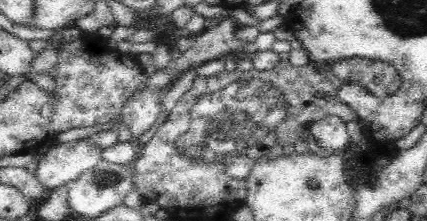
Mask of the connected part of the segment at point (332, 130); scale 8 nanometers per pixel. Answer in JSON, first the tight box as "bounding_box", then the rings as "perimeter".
{"bounding_box":[308,116,351,151],"perimeter":[[[326,116],[308,126],[308,139],[312,137],[327,151],[342,151],[351,142],[346,125],[338,116]]]}

